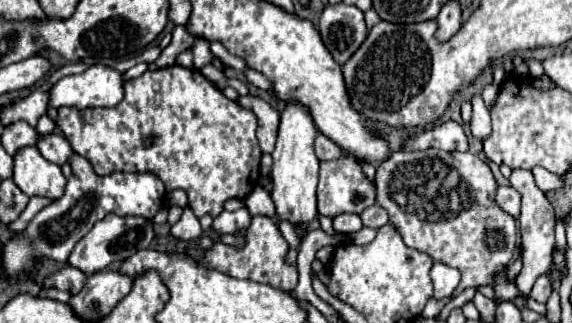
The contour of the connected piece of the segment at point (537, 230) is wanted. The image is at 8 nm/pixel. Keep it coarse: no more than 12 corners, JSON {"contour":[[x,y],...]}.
{"contour":[[512,170],[522,196],[522,270],[516,286],[528,298],[553,262],[554,212],[530,170]]}

